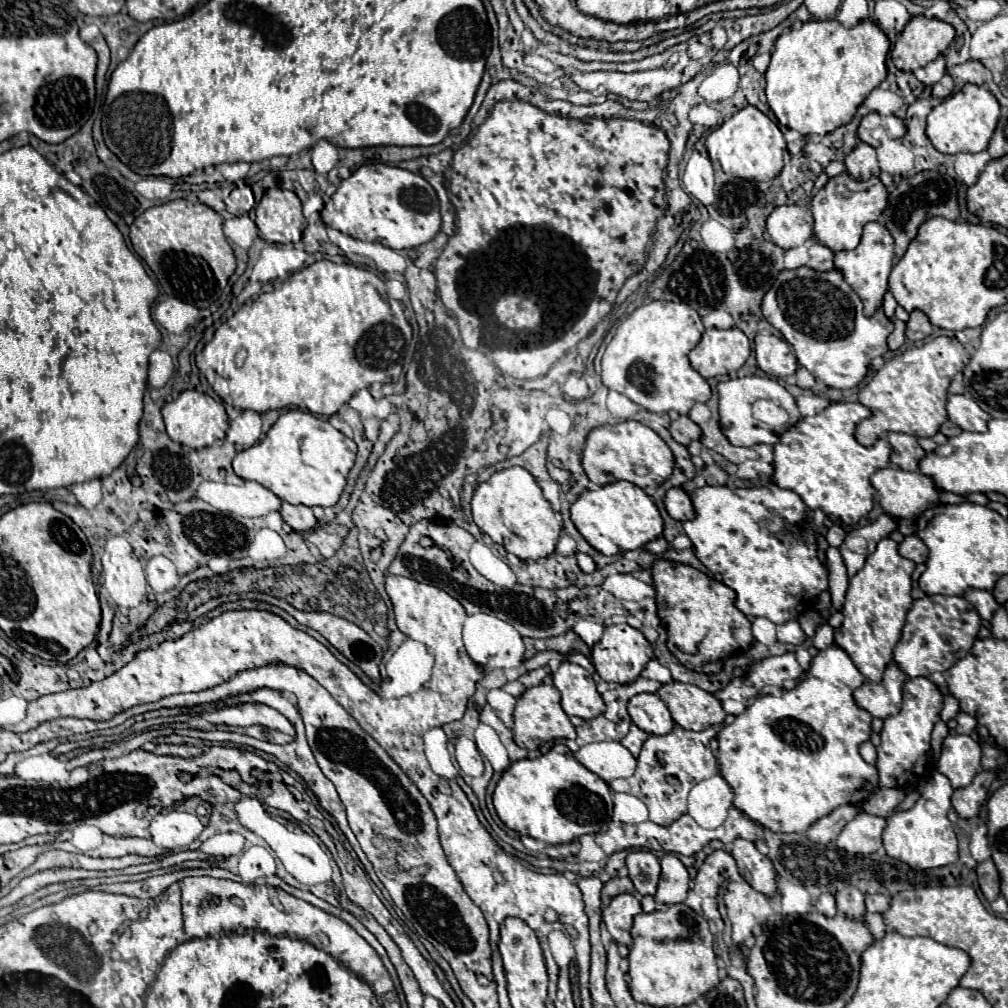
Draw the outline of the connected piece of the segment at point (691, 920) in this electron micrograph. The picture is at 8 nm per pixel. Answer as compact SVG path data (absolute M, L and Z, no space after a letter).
M670 904L664 910L638 914L630 932L634 944L628 954L628 974L630 994L636 1002L650 1006L686 1006L716 986L714 934L704 914L694 912L686 904Z

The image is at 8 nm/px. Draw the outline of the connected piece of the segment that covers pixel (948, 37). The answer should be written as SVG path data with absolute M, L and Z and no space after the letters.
M914 16L898 34L892 60L898 70L916 70L938 58L954 40L954 26L926 16Z

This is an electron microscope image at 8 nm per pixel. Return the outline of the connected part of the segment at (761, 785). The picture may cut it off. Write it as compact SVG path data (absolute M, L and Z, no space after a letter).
M832 644L830 648L820 650L820 652L814 656L814 660L812 660L808 672L804 674L804 680L800 680L800 682L796 684L796 688L784 690L780 696L772 696L772 694L768 694L768 696L758 696L742 714L734 716L732 724L726 724L726 726L718 732L718 762L720 762L720 774L722 774L722 778L732 786L732 790L734 790L734 806L736 806L740 812L744 812L746 816L750 816L750 820L762 824L764 828L768 828L768 830L772 830L772 832L800 832L800 834L804 834L816 820L828 816L828 814L830 814L832 810L836 810L838 806L844 806L844 804L860 804L860 802L868 800L868 798L878 790L878 770L876 770L876 766L866 764L866 762L862 760L862 756L858 754L858 746L860 746L864 740L868 740L868 736L870 736L870 722L872 722L870 712L862 710L862 708L856 704L856 700L854 700L854 690L856 690L862 682L864 682L864 676L862 676L862 674L858 672L858 668L852 664L850 656L848 656L840 646Z

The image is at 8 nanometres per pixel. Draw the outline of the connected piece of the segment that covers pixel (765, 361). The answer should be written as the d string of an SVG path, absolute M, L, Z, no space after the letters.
M758 334L754 344L756 344L754 354L756 354L758 366L768 376L786 378L796 372L796 368L798 368L796 356L782 338L778 338L774 334Z

